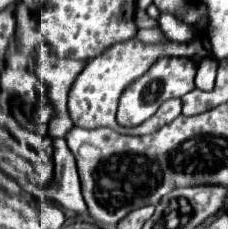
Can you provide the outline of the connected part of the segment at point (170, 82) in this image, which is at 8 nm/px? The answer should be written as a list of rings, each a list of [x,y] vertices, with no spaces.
[[[165,57],[159,59],[145,75],[135,79],[131,87],[127,87],[119,99],[119,109],[117,109],[117,123],[123,127],[135,127],[141,125],[145,119],[149,119],[157,107],[171,99],[171,97],[183,97],[185,93],[195,89],[195,73],[197,67],[193,61],[187,61],[185,57]]]

